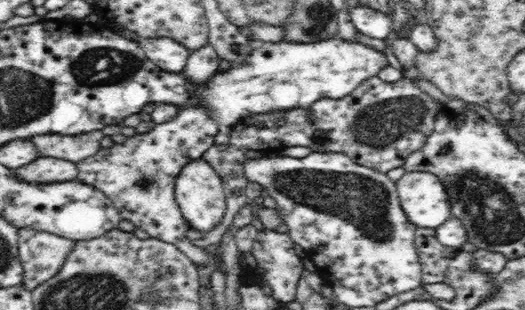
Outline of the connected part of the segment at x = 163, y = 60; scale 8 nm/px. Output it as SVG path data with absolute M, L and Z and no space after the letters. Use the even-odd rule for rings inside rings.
M169 37L140 38L137 43L145 56L164 71L182 72L191 51Z

